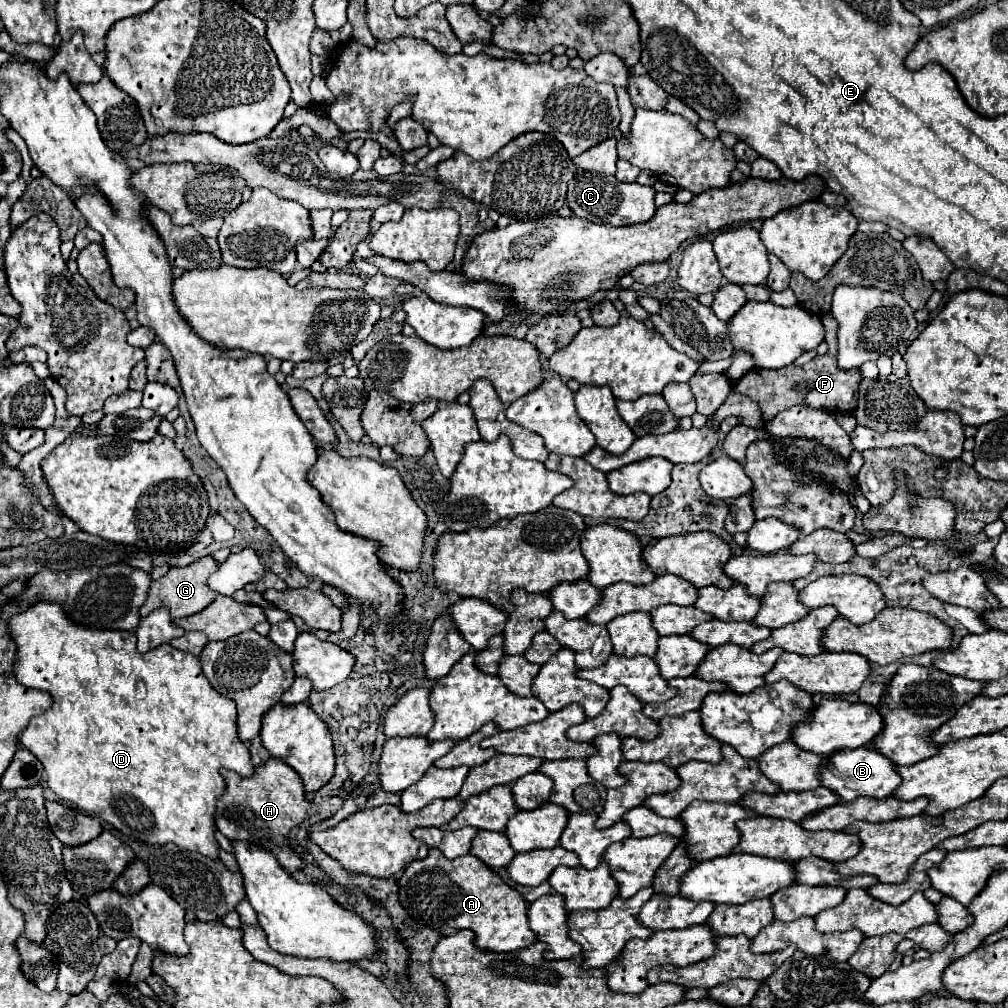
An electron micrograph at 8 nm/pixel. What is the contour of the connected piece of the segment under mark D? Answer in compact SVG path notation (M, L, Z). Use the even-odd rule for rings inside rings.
M36 603L36 607L30 607L28 611L16 615L10 619L10 633L12 639L18 645L18 655L16 655L16 663L14 663L14 673L16 679L32 689L42 689L48 691L54 697L52 707L34 717L30 721L30 725L18 735L20 743L32 751L44 765L46 775L48 775L48 787L56 793L56 797L60 799L60 803L64 805L72 805L74 809L94 815L106 823L110 823L114 829L118 829L120 833L142 841L142 843L150 843L150 845L164 845L164 843L176 843L180 849L188 849L188 851L196 851L202 853L210 859L220 859L220 845L214 837L216 831L216 801L220 799L220 795L226 789L226 781L220 775L220 769L230 769L236 771L240 777L252 777L254 775L254 763L250 757L248 747L240 741L238 737L238 727L236 727L236 705L222 697L220 693L216 693L216 689L208 683L208 679L202 673L200 661L198 657L184 653L184 651L176 651L172 645L160 645L148 653L140 653L136 649L136 635L128 633L128 631L98 631L98 629L88 629L82 625L72 623L66 613L62 611L62 607L58 603Z

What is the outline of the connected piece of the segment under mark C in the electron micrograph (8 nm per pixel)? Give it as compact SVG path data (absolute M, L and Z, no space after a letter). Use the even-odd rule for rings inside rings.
M576 171L574 179L568 183L566 205L574 211L574 215L592 221L592 223L608 223L608 225L634 225L648 221L654 211L654 189L640 183L624 183L614 175L600 175L594 171Z

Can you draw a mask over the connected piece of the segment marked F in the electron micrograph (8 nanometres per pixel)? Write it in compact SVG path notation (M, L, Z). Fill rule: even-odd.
M830 312L821 315L821 322L825 329L824 340L828 344L826 355L816 355L810 363L806 363L802 367L788 365L780 371L756 367L756 369L748 371L740 381L736 381L734 391L750 397L754 403L760 405L764 423L772 421L780 411L790 409L790 407L800 405L800 403L808 403L816 409L826 409L826 411L832 411L832 413L850 413L850 411L856 409L858 383L860 383L862 377L860 377L858 369L844 371L836 365L838 323Z

